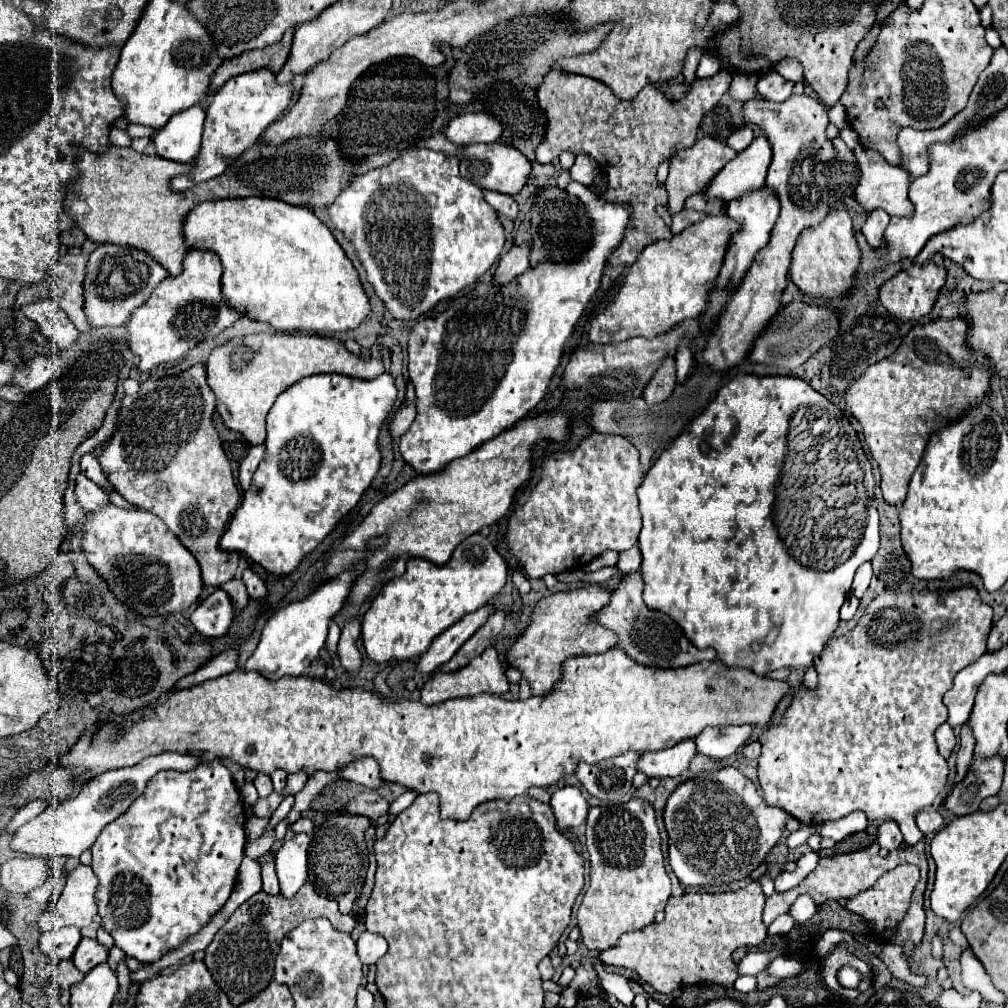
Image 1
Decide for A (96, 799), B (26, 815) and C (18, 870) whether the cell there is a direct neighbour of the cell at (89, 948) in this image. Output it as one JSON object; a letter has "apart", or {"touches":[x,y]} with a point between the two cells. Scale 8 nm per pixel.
{"A":"apart","B":"apart","C":"apart"}

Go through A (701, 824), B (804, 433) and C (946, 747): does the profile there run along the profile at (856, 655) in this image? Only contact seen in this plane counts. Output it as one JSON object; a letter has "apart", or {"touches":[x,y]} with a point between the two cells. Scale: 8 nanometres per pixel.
{"A":{"touches":[772,805]},"B":{"touches":[820,651]},"C":{"touches":[935,741]}}

